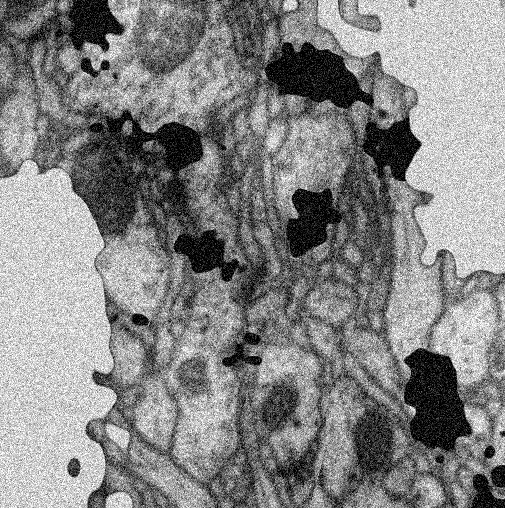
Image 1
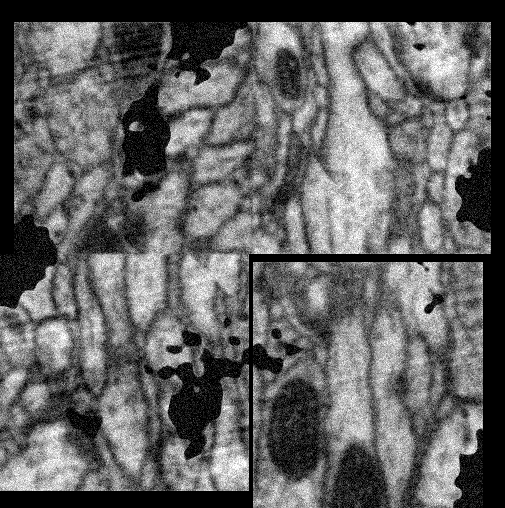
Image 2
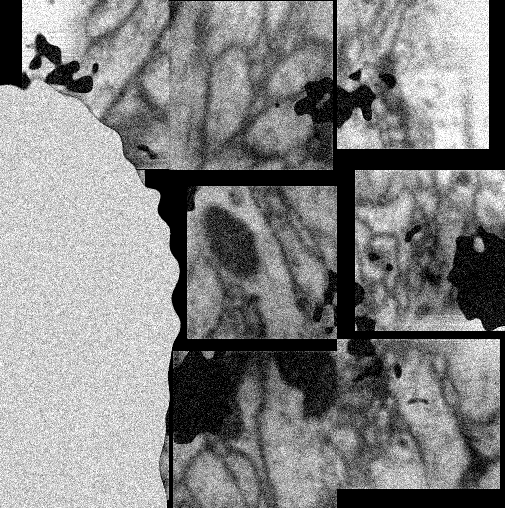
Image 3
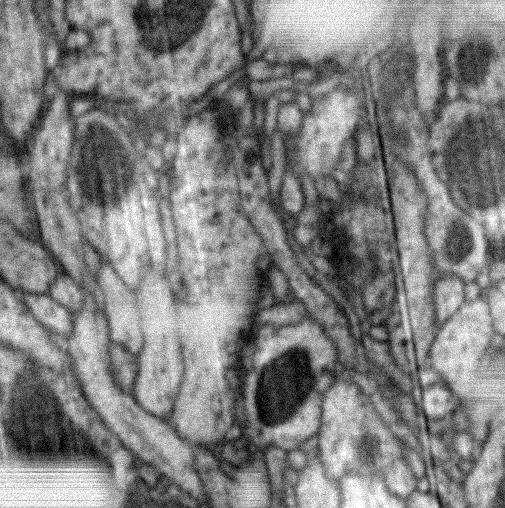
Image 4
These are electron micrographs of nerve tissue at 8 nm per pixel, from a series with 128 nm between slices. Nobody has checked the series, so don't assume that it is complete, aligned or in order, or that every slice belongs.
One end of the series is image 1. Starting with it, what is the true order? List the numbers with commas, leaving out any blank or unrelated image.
1, 4, 3, 2

